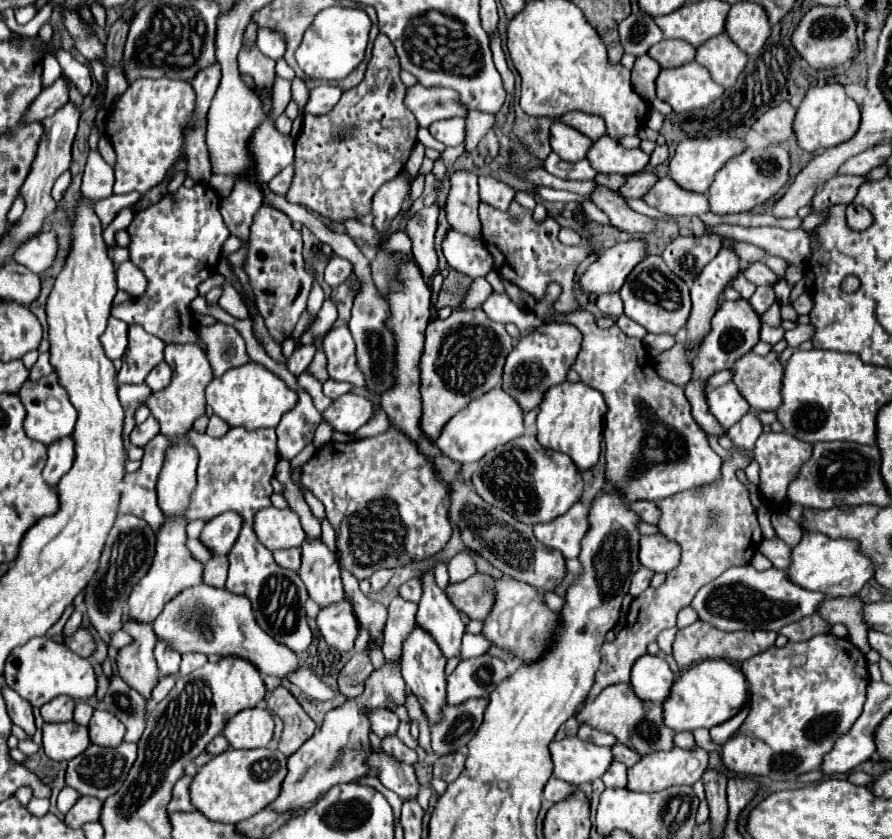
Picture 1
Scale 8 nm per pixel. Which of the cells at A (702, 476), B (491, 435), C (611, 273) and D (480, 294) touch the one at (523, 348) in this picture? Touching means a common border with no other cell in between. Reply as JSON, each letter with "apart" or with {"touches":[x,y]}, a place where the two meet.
{"A":{"touches":[581,337]},"B":{"touches":[514,398]},"C":"apart","D":"apart"}

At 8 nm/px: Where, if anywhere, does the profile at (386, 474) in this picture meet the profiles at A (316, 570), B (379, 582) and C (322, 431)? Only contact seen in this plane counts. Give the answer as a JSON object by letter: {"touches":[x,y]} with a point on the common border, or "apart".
{"A":{"touches":[337,559]},"B":{"touches":[378,569]},"C":{"touches":[324,444]}}

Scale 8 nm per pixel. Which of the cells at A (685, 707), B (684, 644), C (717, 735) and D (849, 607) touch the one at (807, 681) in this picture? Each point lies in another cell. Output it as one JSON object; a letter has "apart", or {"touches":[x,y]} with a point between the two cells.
{"A":{"touches":[746,682]},"B":{"touches":[755,654]},"C":{"touches":[739,726]},"D":{"touches":[855,646]}}

